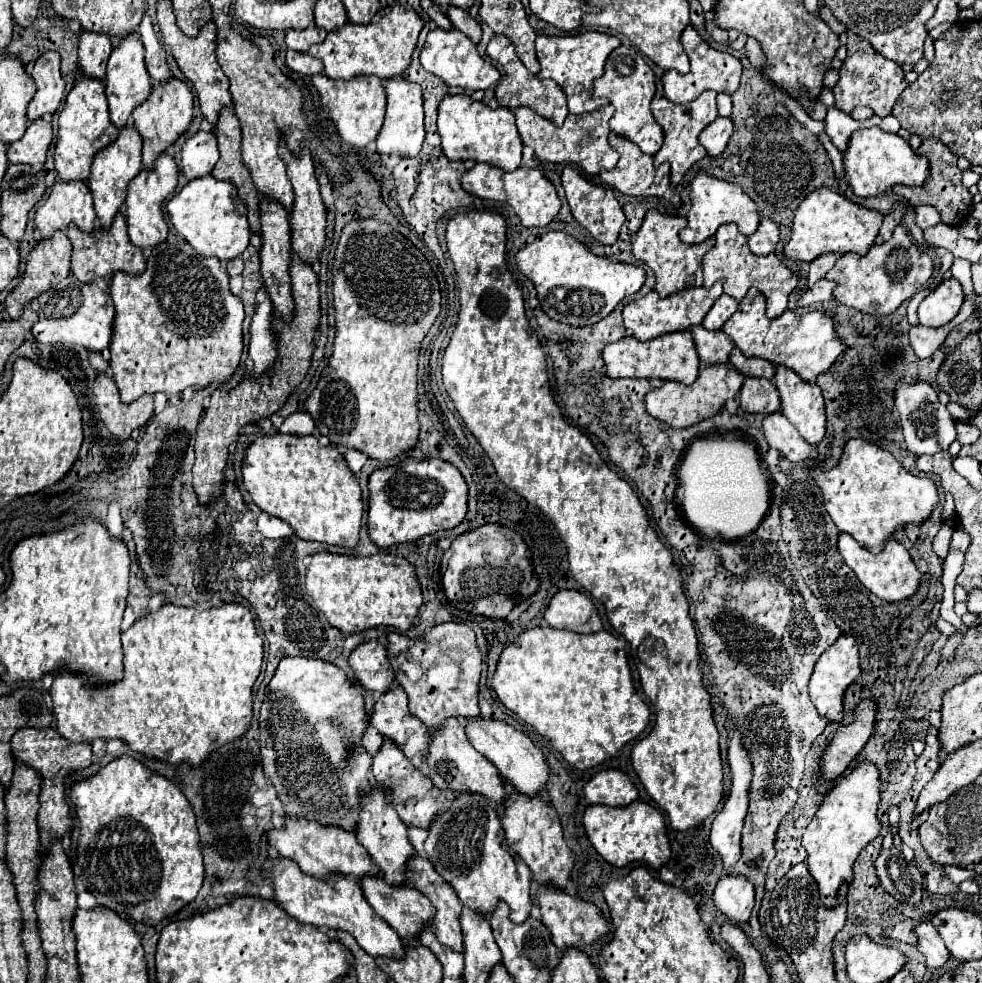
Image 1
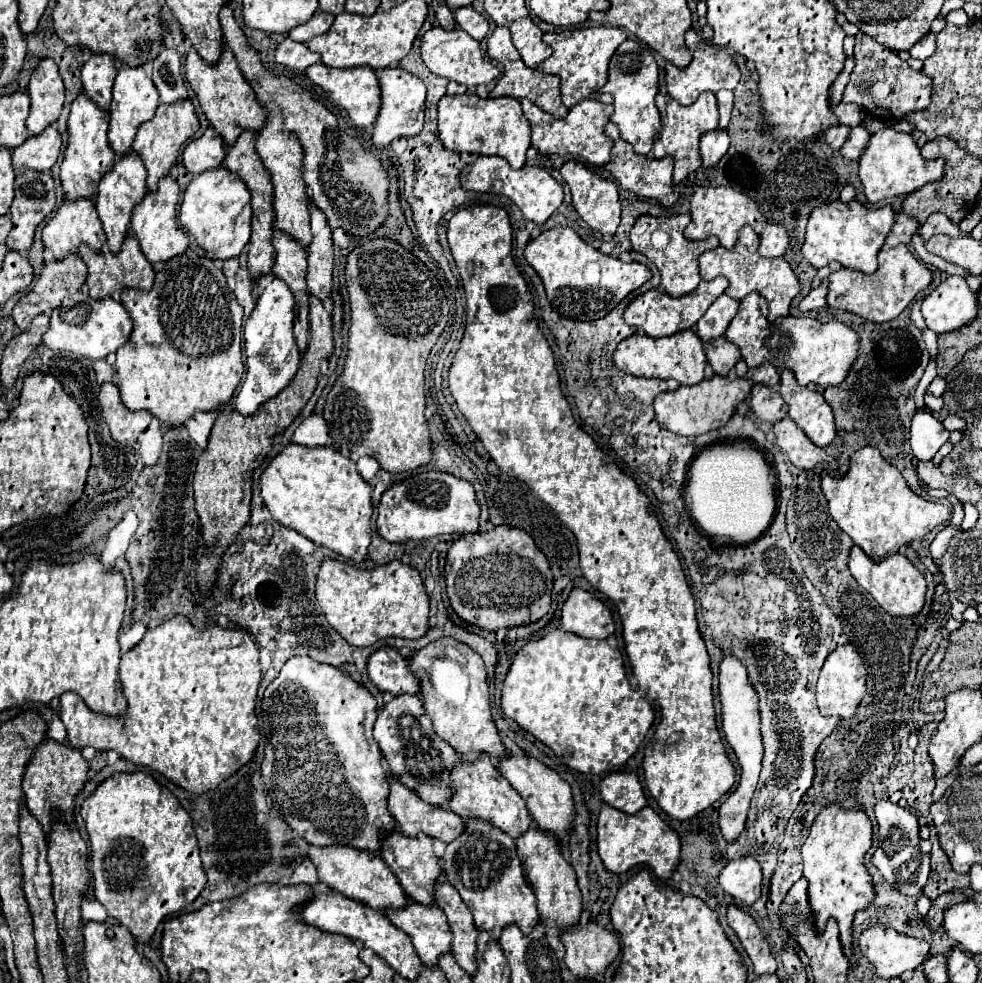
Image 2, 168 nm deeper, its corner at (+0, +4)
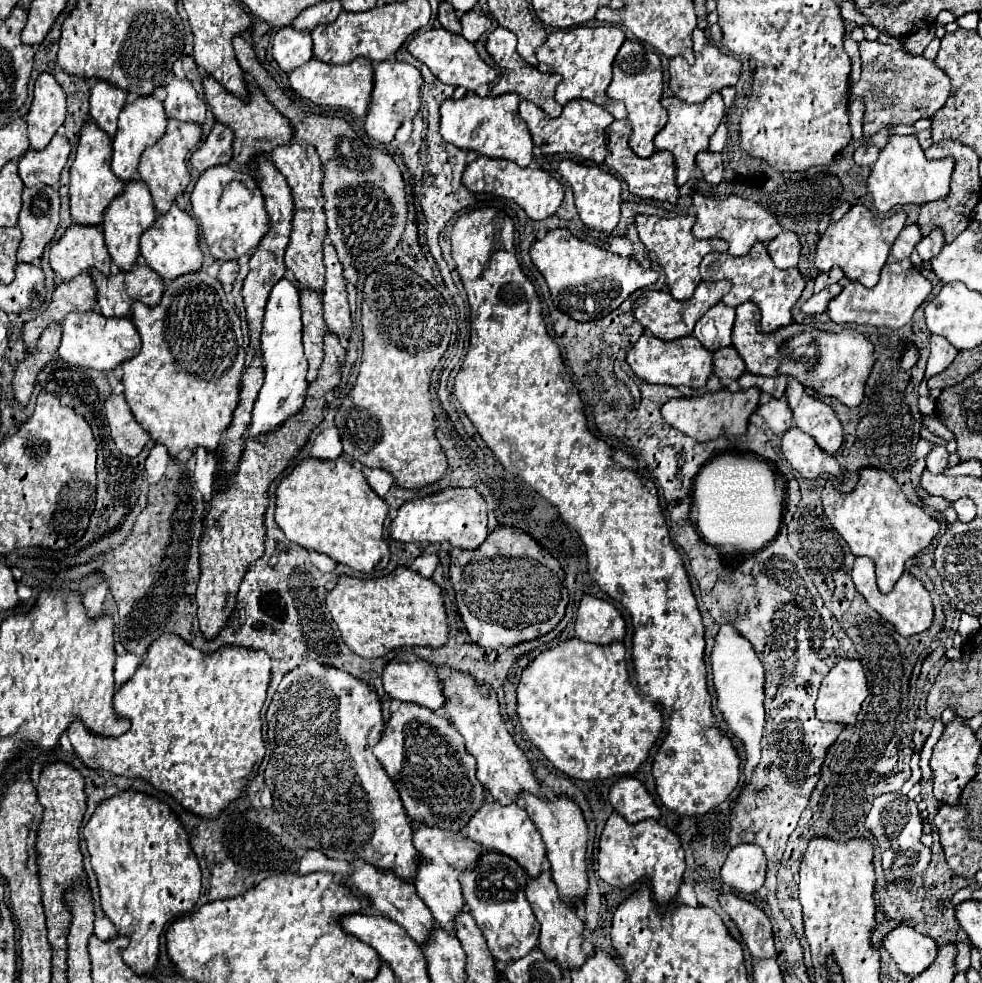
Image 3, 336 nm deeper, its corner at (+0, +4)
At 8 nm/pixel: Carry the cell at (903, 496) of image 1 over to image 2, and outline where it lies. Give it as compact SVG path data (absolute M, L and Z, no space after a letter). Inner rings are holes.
M871 445L859 449L851 457L845 475L831 477L829 473L821 473L821 489L829 501L831 517L873 561L897 553L901 545L925 537L933 527L951 517L949 507L943 507L937 501L925 501L913 493L897 467L887 463Z

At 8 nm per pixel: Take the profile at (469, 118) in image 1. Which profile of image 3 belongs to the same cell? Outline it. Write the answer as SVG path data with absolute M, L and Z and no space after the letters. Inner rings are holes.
M507 93L499 97L465 95L463 99L447 99L441 105L441 137L465 151L477 151L485 157L509 159L519 167L527 167L533 159L533 141L525 121L519 117L519 95Z

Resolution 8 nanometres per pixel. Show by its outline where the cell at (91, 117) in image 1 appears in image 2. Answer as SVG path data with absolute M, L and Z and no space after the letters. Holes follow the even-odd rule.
M79 93L79 97L71 105L71 113L67 119L69 141L65 157L61 161L61 185L67 199L79 199L79 197L93 199L97 195L97 183L101 175L113 167L117 155L113 155L113 149L109 147L107 127L109 127L109 111L89 101L85 93Z

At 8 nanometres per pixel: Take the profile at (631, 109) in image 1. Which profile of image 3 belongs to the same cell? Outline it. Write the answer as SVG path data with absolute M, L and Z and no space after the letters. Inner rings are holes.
M625 41L613 61L613 81L607 89L607 97L625 103L629 111L627 119L633 127L629 145L639 157L651 157L655 153L653 137L667 123L667 111L659 103L661 93L663 93L663 71L661 71L661 61L655 47L647 43L637 43L637 41Z

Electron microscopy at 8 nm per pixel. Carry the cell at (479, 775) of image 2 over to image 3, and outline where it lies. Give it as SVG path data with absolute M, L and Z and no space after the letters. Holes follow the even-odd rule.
M487 795L487 801L481 805L481 809L471 817L469 825L467 825L467 837L477 841L479 845L485 847L485 851L497 851L503 855L509 855L511 859L515 859L523 871L529 877L537 877L543 871L543 863L545 863L545 843L537 831L537 827L533 825L533 821L529 819L527 811L521 809L519 805L497 805L495 801L491 803L491 795Z

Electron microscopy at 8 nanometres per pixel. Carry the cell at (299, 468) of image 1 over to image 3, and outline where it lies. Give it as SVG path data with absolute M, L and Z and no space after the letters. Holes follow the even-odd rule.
M343 457L335 461L305 459L277 487L275 521L285 537L361 573L373 571L383 557L391 555L383 539L387 511L387 503L369 487L365 475Z

